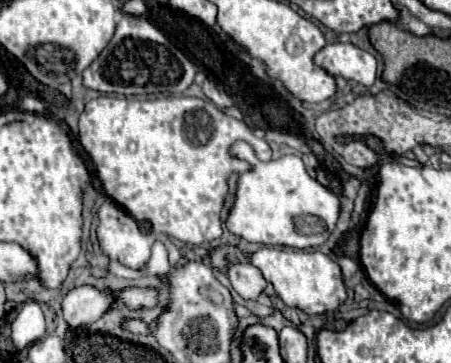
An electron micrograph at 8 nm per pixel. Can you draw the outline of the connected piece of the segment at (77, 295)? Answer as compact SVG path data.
M78 286L70 290L62 300L62 314L70 328L84 328L96 322L112 304L108 292L100 292L94 286Z

